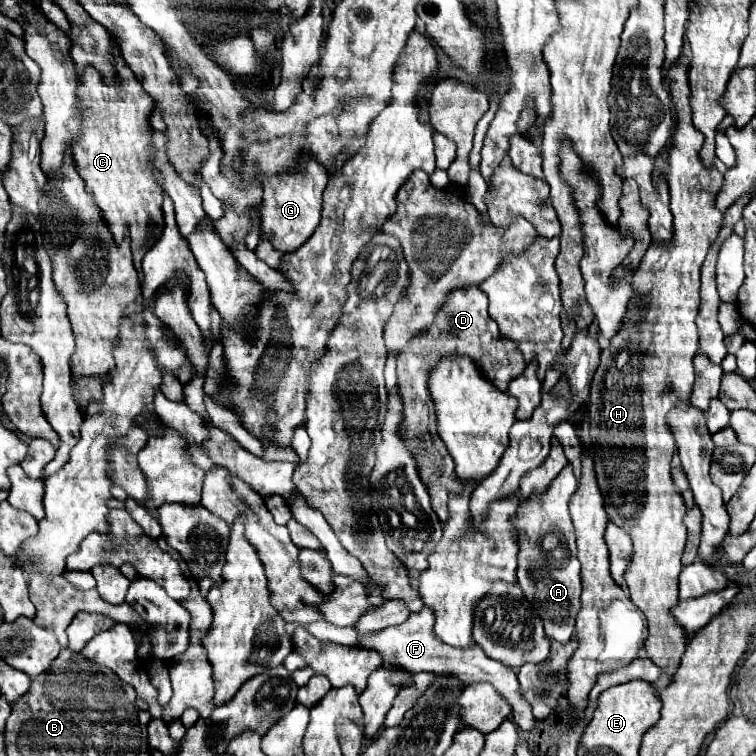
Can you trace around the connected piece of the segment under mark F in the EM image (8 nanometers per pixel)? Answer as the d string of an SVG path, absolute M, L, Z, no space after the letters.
M425 606L421 612L411 614L403 624L393 626L393 628L383 628L365 636L359 636L359 640L363 642L365 648L373 648L381 654L385 664L399 664L405 672L415 674L415 672L433 672L433 674L451 674L461 678L465 684L473 684L473 682L489 682L511 706L513 710L513 722L517 724L519 730L529 732L535 726L535 716L531 714L531 704L521 696L521 688L519 688L519 680L517 680L517 672L503 666L501 662L495 662L491 658L487 658L483 654L483 650L473 644L467 648L455 648L449 646L441 640L437 640L435 632L435 614L433 608Z

